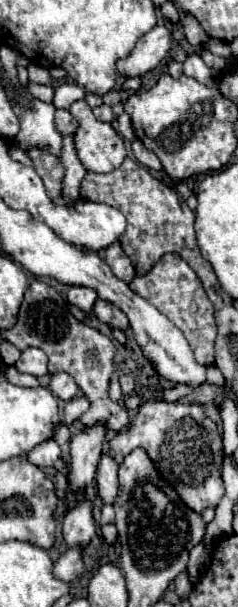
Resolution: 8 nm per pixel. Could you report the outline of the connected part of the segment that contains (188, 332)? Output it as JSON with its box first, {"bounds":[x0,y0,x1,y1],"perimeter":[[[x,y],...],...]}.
{"bounds":[130,254,216,366],"perimeter":[[[165,254],[161,260],[146,274],[138,276],[130,282],[130,288],[140,294],[144,300],[154,304],[164,316],[168,316],[190,342],[196,362],[210,366],[214,362],[214,340],[216,340],[216,322],[214,322],[214,306],[208,300],[200,278],[196,272],[181,258],[179,254]]]}

